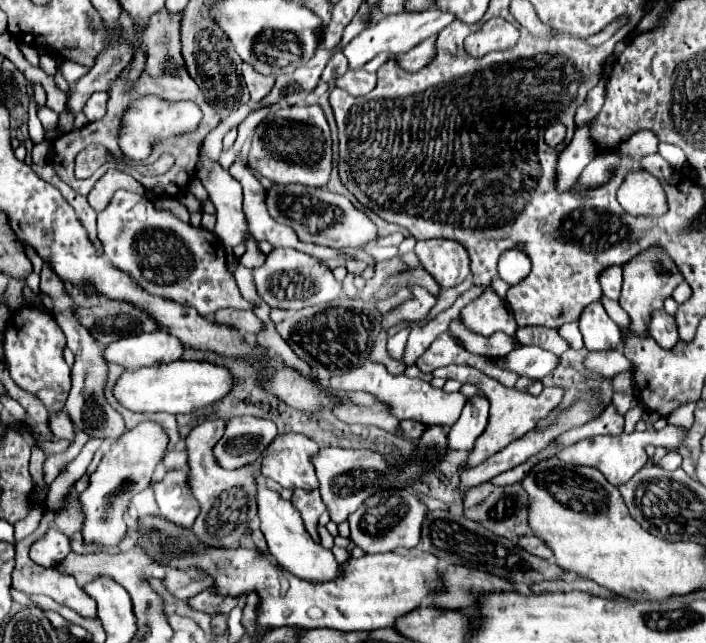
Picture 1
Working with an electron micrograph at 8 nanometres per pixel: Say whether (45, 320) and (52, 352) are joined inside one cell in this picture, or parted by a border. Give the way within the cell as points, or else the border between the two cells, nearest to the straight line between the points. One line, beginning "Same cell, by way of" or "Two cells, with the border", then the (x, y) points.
Same cell, by way of (51, 343)

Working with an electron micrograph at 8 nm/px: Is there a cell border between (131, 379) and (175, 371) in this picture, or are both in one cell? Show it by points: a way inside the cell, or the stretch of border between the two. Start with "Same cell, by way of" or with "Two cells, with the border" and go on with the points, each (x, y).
Same cell, by way of (153, 390)

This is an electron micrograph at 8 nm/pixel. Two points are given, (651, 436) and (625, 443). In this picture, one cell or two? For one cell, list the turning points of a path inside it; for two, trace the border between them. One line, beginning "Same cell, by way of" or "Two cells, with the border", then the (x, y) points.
Same cell, by way of (637, 439)

